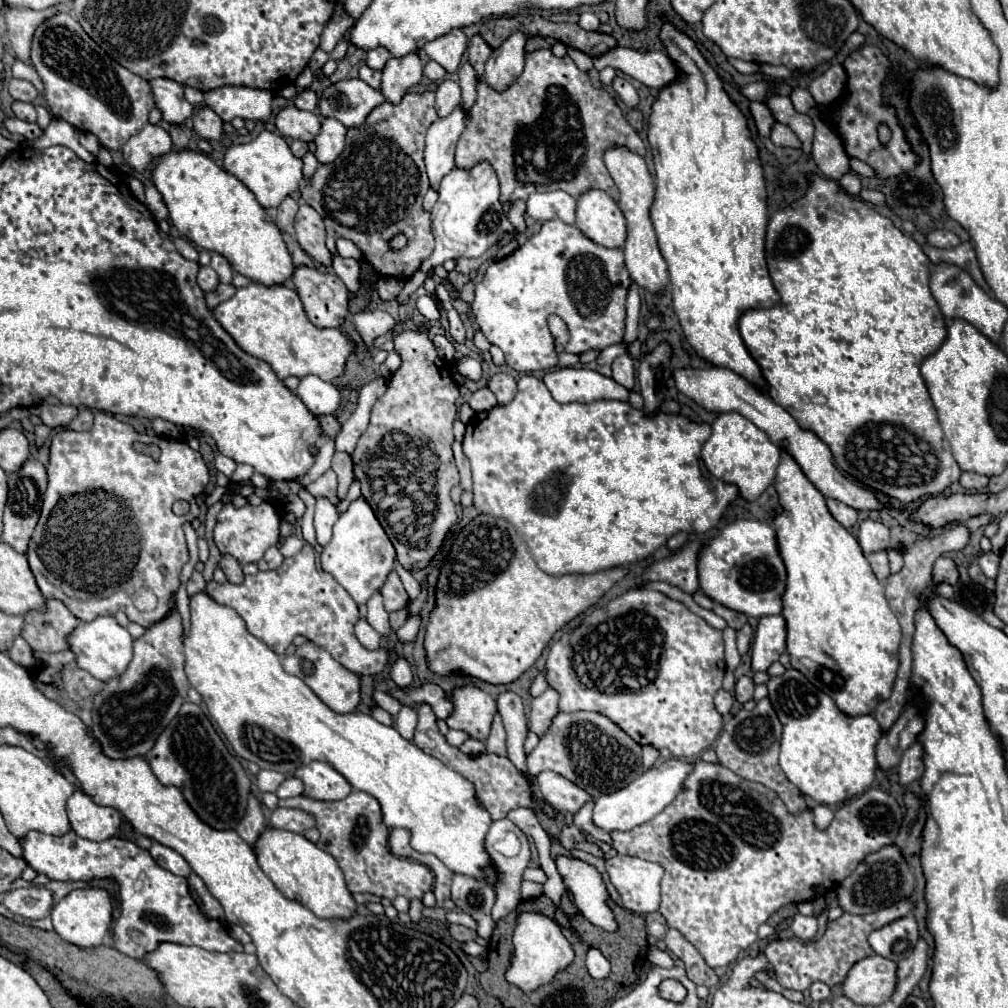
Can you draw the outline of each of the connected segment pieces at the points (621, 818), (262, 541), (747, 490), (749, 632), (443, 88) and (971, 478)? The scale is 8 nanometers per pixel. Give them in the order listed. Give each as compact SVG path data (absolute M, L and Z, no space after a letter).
M673 757L647 769L643 775L639 775L633 783L629 783L621 791L615 791L611 795L601 795L595 801L595 807L593 807L595 825L599 825L607 833L611 833L613 829L629 831L629 829L653 819L659 811L663 811L663 807L667 807L675 799L675 795L679 795L679 791L683 789L683 783L691 771L693 771L693 763L673 759Z
M263 501L259 507L253 507L247 503L245 507L239 507L239 509L233 507L231 503L225 503L221 513L217 515L213 539L215 539L215 543L223 555L225 553L233 555L241 565L257 563L271 545L277 545L281 518L279 511L275 509L275 504L269 501Z
M721 413L711 425L711 437L705 441L701 459L711 475L737 487L739 497L755 501L775 479L781 449L769 441L767 433L757 429L749 419L739 413Z
M745 623L745 625L737 631L737 651L739 651L739 655L745 655L745 653L749 651L751 637L753 637L753 629L751 629L749 623Z
M443 81L435 95L437 95L435 109L439 117L447 117L461 103L461 87L455 81Z
M965 471L965 473L961 473L961 479L959 479L959 485L963 487L963 489L967 489L967 491L971 491L971 489L985 489L987 487L987 477L985 475L977 475L977 473L969 473L969 471Z

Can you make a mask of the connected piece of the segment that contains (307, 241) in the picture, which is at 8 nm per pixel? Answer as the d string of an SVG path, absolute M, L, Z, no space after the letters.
M301 205L299 213L295 217L295 235L299 245L303 247L303 251L307 255L311 255L317 263L329 267L333 263L333 257L329 253L329 249L325 247L325 225L323 219L319 217L319 213L309 207L309 205Z

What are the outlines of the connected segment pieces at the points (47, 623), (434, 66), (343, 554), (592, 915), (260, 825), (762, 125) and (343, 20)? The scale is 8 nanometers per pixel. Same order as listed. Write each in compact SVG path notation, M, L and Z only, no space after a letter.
M47 599L47 607L45 613L33 611L33 639L27 639L27 643L33 651L65 651L67 635L71 635L81 621L75 619L75 615L71 615L71 611L57 599Z
M429 61L429 63L425 65L425 69L423 69L423 75L429 77L429 79L433 79L433 81L439 81L439 79L443 79L443 77L447 75L447 71L445 71L439 63Z
M363 497L353 501L349 509L339 515L337 523L333 525L333 537L323 547L319 561L323 571L333 575L333 579L353 597L357 605L367 603L367 599L383 587L395 563L395 547Z
M557 855L555 865L559 875L563 877L565 891L573 895L573 901L581 915L595 927L601 927L605 931L617 931L619 925L615 921L615 913L607 905L609 891L597 867L567 855Z
M251 795L249 799L249 807L247 807L247 813L243 817L243 821L237 825L237 833L241 835L241 839L249 845L249 847L255 847L259 835L263 833L265 829L265 819L263 819L263 813L261 813L261 807L259 807L259 801Z
M753 101L753 103L749 105L749 111L751 111L751 115L753 115L755 127L757 127L757 131L761 133L761 137L767 137L769 131L771 131L771 125L775 123L775 119L773 119L771 111L767 109L767 105Z
M339 3L337 9L335 9L335 15L329 19L327 27L323 29L323 35L321 35L321 49L331 53L335 49L335 45L345 37L345 33L353 27L355 23L355 17L351 17L345 7Z

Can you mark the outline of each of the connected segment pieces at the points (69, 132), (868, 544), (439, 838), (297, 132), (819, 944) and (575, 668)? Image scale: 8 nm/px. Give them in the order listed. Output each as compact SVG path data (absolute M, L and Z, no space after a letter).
M53 119L49 123L49 127L43 131L43 135L35 141L29 143L33 151L41 151L45 147L53 147L53 145L65 145L69 147L79 159L83 161L95 161L95 157L79 143L79 131L75 127L71 127L67 121L63 119Z
M865 519L859 525L857 541L865 553L875 553L875 551L887 551L889 549L889 529L879 523Z
M201 591L201 593L197 593L197 595L191 597L191 631L189 631L189 635L183 639L183 647L185 647L185 657L187 657L185 673L187 673L187 677L189 677L189 683L201 693L201 697L203 697L203 701L205 701L205 705L207 705L211 717L217 721L217 725L221 727L221 731L225 733L227 741L231 743L233 751L235 751L239 757L257 763L261 769L271 769L271 771L279 771L279 773L293 773L293 771L299 767L299 763L311 763L311 761L315 761L315 759L317 759L317 761L325 761L325 763L329 763L333 769L337 769L337 771L351 783L353 789L365 791L365 793L373 795L373 797L379 801L381 811L383 811L383 823L385 823L389 829L395 829L395 827L409 829L409 831L411 831L411 847L413 847L415 851L419 851L419 853L433 853L433 855L439 857L439 859L445 863L445 867L449 867L453 873L461 873L461 875L467 875L467 877L473 877L473 879L485 879L485 883L491 885L491 887L497 883L497 869L495 869L495 865L491 863L491 857L487 857L487 849L485 849L485 833L487 833L487 829L489 829L489 825L491 825L491 817L489 817L489 811L475 799L475 793L473 793L475 787L473 787L473 783L469 783L465 777L461 777L459 773L455 773L453 769L449 769L447 765L443 765L439 759L435 759L435 757L427 755L425 751L421 751L419 747L415 747L411 741L403 739L395 727L383 725L383 723L375 721L375 719L373 719L371 715L367 715L367 713L343 713L343 715L339 715L339 713L331 711L331 709L329 709L329 707L327 707L327 705L325 705L325 703L323 703L323 701L321 701L321 699L319 699L319 697L317 697L317 695L299 679L299 677L289 675L289 673L283 671L279 657L277 657L261 639L253 637L253 635L247 631L243 619L237 615L235 609L223 607L223 605L215 603L205 591Z
M285 107L277 119L275 119L277 129L281 131L283 137L291 139L303 139L303 141L313 141L315 135L319 135L321 127L321 117L311 113L311 111L301 111L297 107Z
M905 899L905 901L899 901L887 909L881 909L881 911L875 911L875 913L869 913L869 915L853 915L853 913L843 913L837 921L829 921L827 923L827 931L825 935L819 939L819 941L813 941L813 943L805 943L805 941L799 941L799 939L777 939L777 941L771 941L763 955L767 957L769 965L773 967L773 973L777 977L777 981L785 987L785 989L795 989L795 991L805 991L811 987L811 983L815 981L821 981L821 983L827 983L829 987L831 985L839 985L843 983L843 979L847 977L849 969L873 955L869 943L867 943L867 937L871 931L907 915L909 911L913 911L913 903L911 899Z
M647 589L627 591L627 593L611 599L605 607L595 609L591 615L587 615L583 619L583 623L579 627L575 627L573 631L563 633L561 639L551 645L547 665L545 665L545 679L547 679L549 687L559 693L559 709L563 713L597 711L597 713L609 717L615 725L619 725L639 745L651 745L655 749L667 747L675 757L687 757L687 759L695 757L695 755L701 755L705 749L709 749L713 745L713 741L717 739L719 731L721 731L721 715L715 711L713 697L721 689L723 675L725 675L725 657L723 657L723 635L721 635L721 631L707 625L699 615L691 613L683 603L673 601L673 599L669 599L661 593L655 593L655 591L649 593Z

